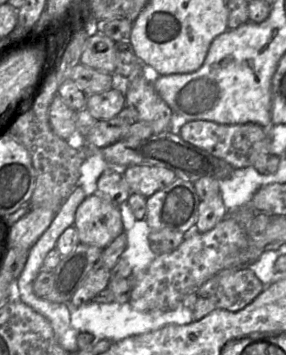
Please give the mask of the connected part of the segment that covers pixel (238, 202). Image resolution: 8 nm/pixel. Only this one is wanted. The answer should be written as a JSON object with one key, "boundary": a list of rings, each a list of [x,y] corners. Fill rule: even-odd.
{"boundary":[[[253,166],[235,169],[233,174],[219,181],[220,195],[228,211],[250,204],[254,193],[263,186],[263,175]]]}

